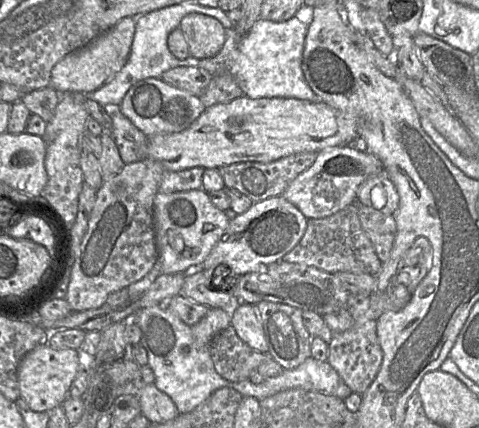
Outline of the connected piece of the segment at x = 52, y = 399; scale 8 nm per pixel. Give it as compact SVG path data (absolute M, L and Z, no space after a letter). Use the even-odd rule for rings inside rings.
M48 344L37 346L28 352L20 361L17 378L22 398L29 408L35 412L48 412L52 408L62 405L69 396L70 387L86 360L81 356L81 348L53 349Z

